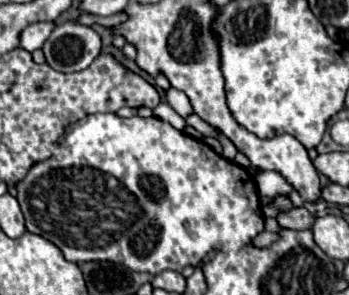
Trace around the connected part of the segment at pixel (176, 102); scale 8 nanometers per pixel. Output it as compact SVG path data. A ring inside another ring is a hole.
M170 86L170 88L166 90L164 98L166 98L166 102L168 102L182 118L188 118L190 114L194 114L194 112L192 112L192 104L190 104L190 100L188 100L188 96L186 96L184 92L180 92L180 90L176 90L176 88Z

